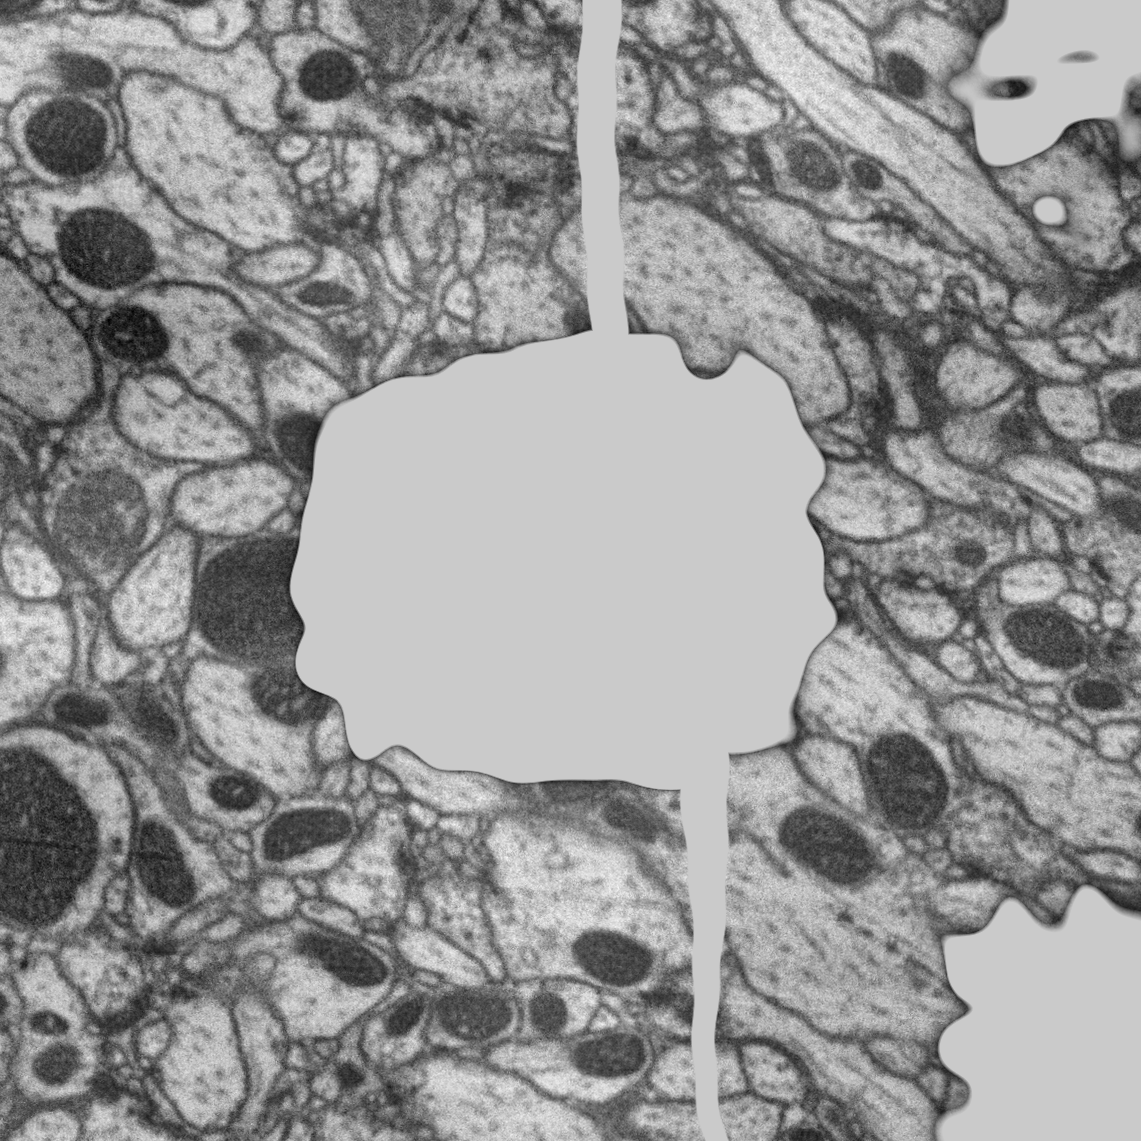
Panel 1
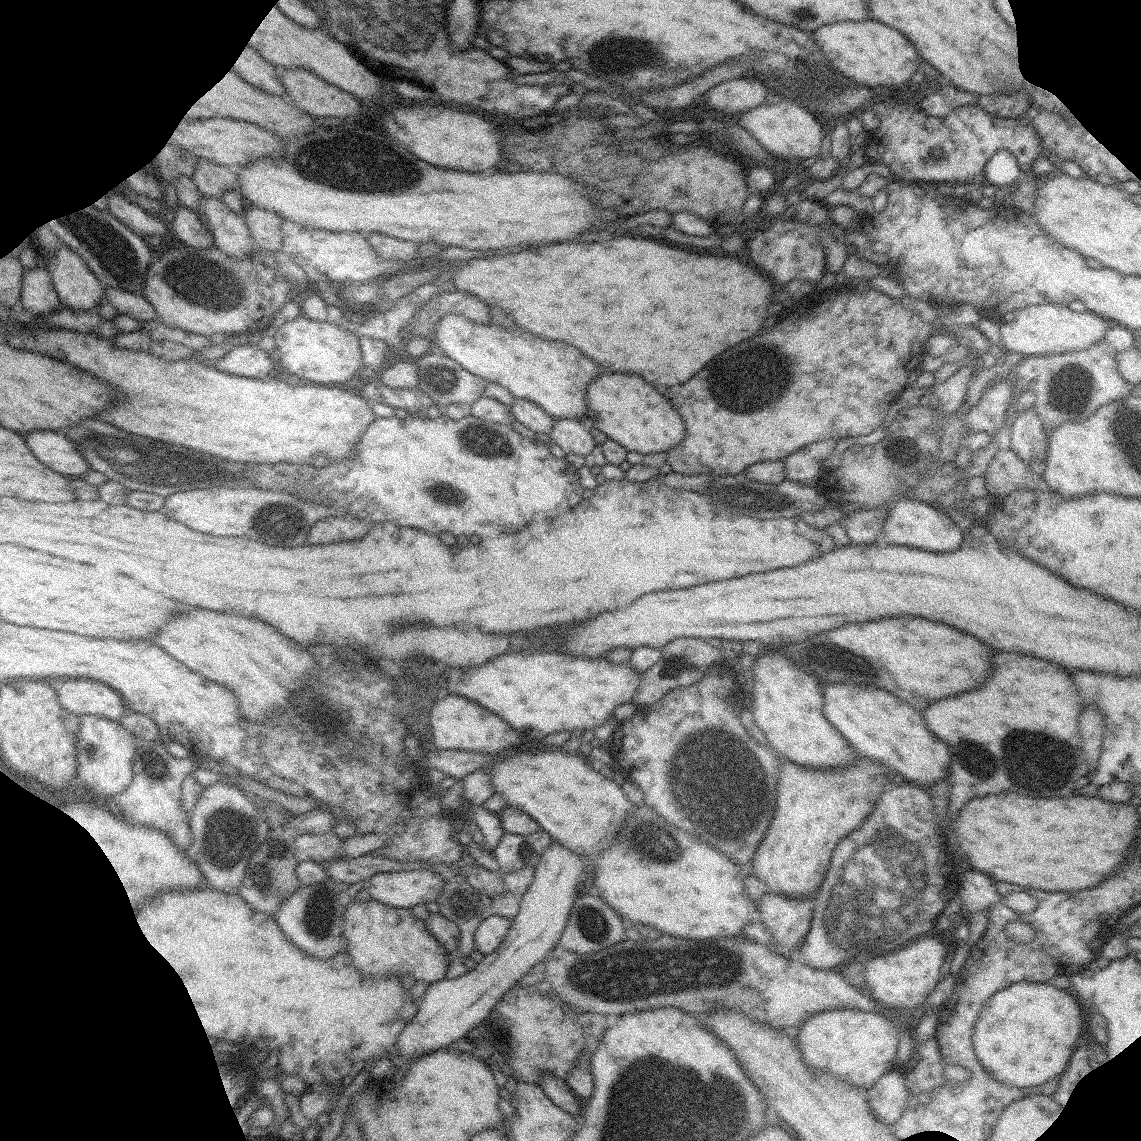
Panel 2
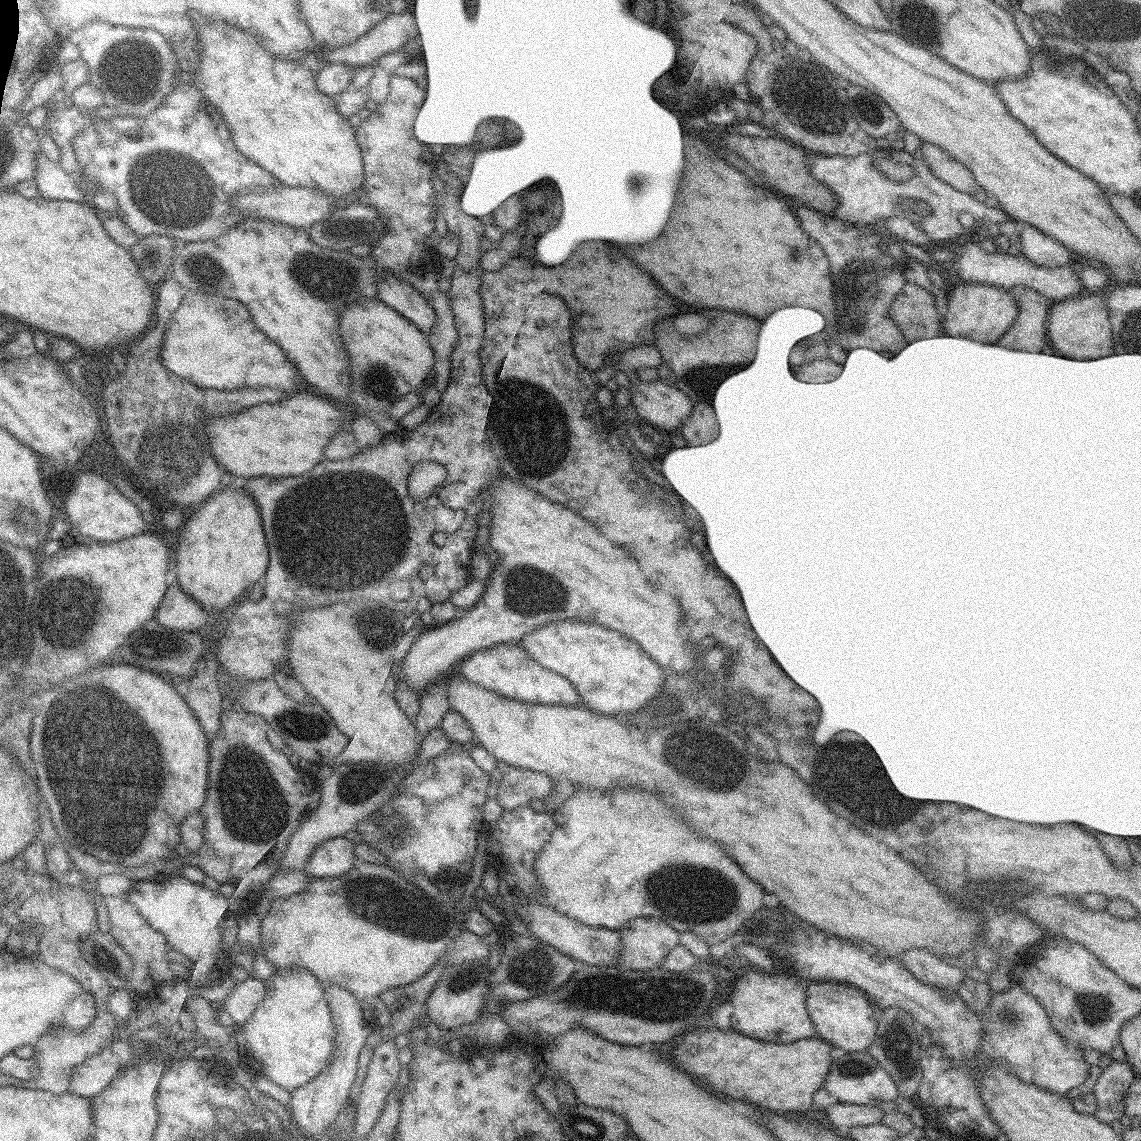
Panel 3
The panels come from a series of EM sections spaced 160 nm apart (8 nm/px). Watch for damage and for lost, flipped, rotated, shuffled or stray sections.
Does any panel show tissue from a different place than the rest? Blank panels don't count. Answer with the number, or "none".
none

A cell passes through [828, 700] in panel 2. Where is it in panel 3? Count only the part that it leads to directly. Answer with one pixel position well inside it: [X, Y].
[212, 343]

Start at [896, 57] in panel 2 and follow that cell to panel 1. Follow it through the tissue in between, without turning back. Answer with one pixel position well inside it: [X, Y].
[827, 26]

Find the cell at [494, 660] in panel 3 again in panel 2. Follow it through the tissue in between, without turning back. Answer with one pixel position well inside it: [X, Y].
[459, 724]

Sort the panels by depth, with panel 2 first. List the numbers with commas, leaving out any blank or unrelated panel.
2, 1, 3

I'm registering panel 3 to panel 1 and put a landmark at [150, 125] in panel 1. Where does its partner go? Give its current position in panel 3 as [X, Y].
[213, 59]

